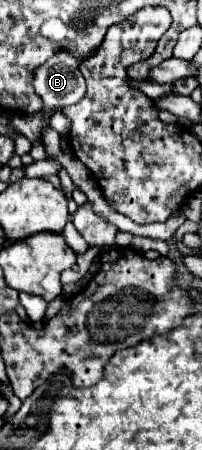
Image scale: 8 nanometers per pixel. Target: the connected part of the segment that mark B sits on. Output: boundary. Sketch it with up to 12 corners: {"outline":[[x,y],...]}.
{"outline":[[55,53],[37,67],[33,87],[45,121],[79,103],[85,79],[79,59]]}

